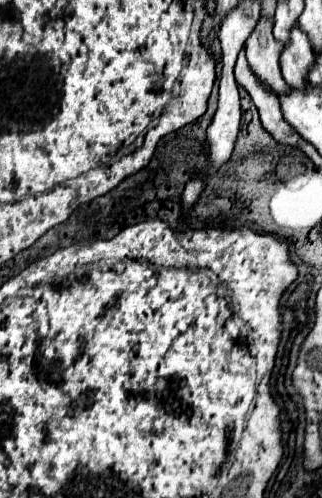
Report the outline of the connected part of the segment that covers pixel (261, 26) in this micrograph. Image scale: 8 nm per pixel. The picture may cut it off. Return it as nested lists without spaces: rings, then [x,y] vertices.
[[[261,16],[253,34],[245,44],[245,52],[249,66],[257,74],[257,78],[265,86],[269,86],[275,94],[279,94],[281,90],[285,92],[289,86],[285,84],[279,68],[279,54],[283,50],[283,44],[273,38],[271,28],[273,28],[273,20]]]

